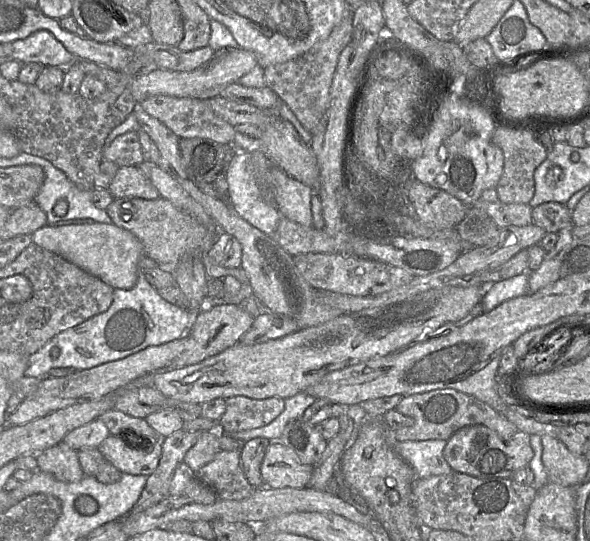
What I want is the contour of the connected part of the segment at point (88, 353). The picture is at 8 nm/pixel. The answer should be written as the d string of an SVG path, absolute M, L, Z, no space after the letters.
M138 271L137 282L131 289L113 291L113 302L103 313L66 329L50 339L36 353L28 356L25 376L43 379L53 368L90 369L116 361L148 346L160 345L187 334L195 313L164 300Z

